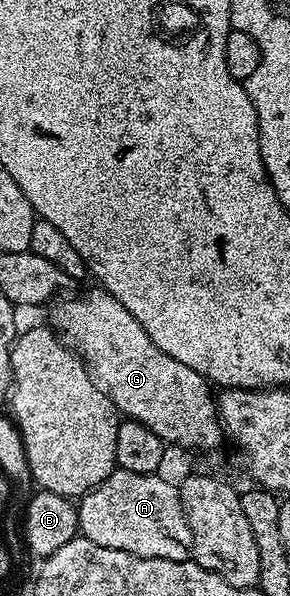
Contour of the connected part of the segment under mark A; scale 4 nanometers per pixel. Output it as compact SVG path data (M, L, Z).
M114 468L111 476L80 499L77 524L80 533L103 548L115 548L144 558L190 561L191 528L183 512L181 491L160 473L140 474Z

